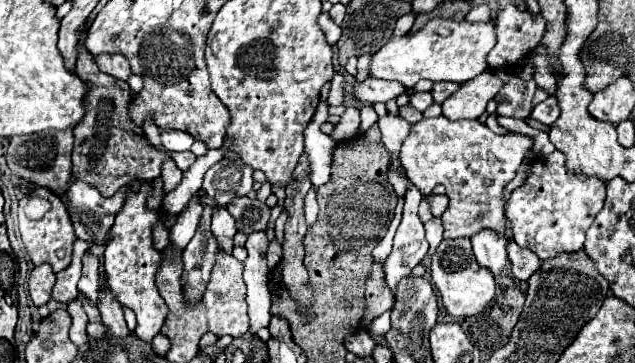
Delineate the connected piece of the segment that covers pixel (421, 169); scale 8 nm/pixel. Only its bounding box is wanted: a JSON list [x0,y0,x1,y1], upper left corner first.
[401,116,541,280]

